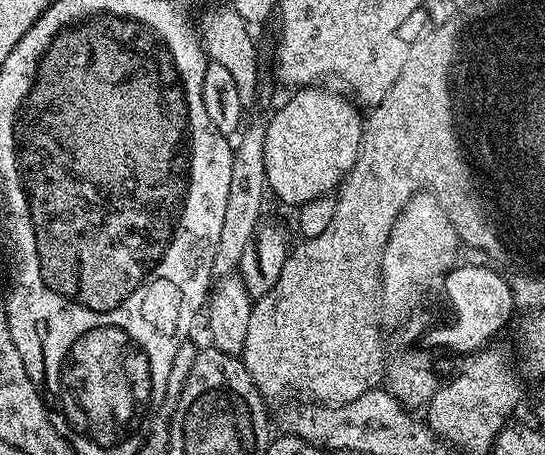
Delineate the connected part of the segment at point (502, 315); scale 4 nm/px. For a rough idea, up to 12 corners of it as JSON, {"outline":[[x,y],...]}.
{"outline":[[452,268],[443,278],[453,326],[422,347],[480,351],[514,313],[495,271]]}

